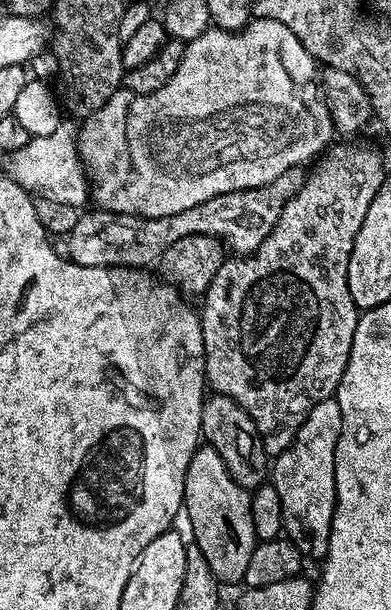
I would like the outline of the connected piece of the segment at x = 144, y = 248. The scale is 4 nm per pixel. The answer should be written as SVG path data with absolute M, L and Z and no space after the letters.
M303 167L291 168L266 186L215 196L190 210L182 210L182 214L163 216L157 220L148 220L144 216L124 216L120 212L85 211L76 223L74 233L75 263L103 268L143 269L155 265L162 253L183 236L214 236L229 249L232 247L233 253L251 254L258 250L258 246L262 246L270 230L274 230L286 202L304 185L305 179Z

